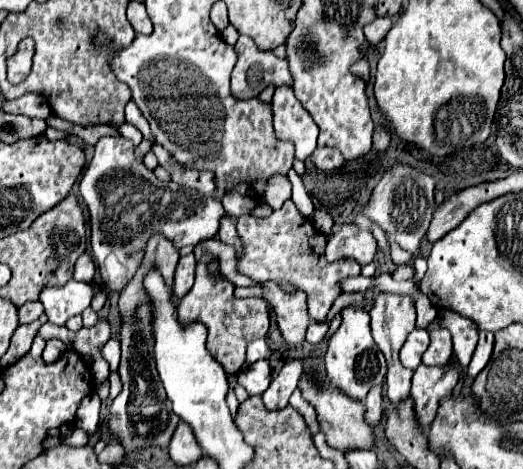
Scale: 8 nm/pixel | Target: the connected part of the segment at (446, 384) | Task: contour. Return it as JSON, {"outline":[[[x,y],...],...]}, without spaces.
{"outline":[[[448,363],[446,367],[428,367],[420,365],[412,377],[412,399],[416,421],[422,429],[432,425],[440,401],[444,395],[450,395],[454,385],[458,383],[458,369]]]}

